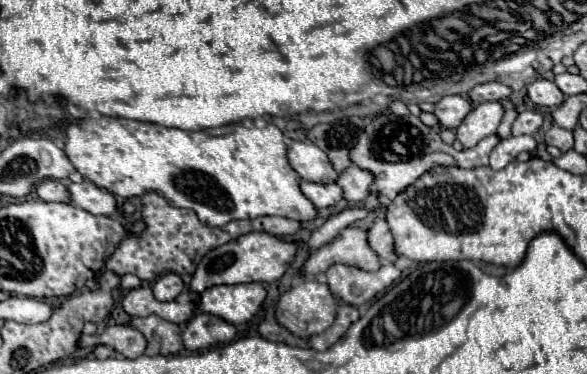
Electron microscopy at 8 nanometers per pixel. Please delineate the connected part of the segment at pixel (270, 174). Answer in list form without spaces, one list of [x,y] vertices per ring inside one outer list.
[[[101,116],[97,120],[83,118],[77,124],[69,124],[65,134],[67,140],[63,150],[75,170],[99,188],[105,188],[113,196],[125,200],[141,196],[143,192],[157,192],[177,208],[195,210],[205,226],[223,226],[231,220],[249,220],[259,216],[285,216],[299,222],[307,222],[317,216],[317,208],[299,190],[301,178],[287,162],[287,146],[275,124],[267,124],[265,128],[247,128],[237,122],[221,128],[185,132],[149,122]]]

